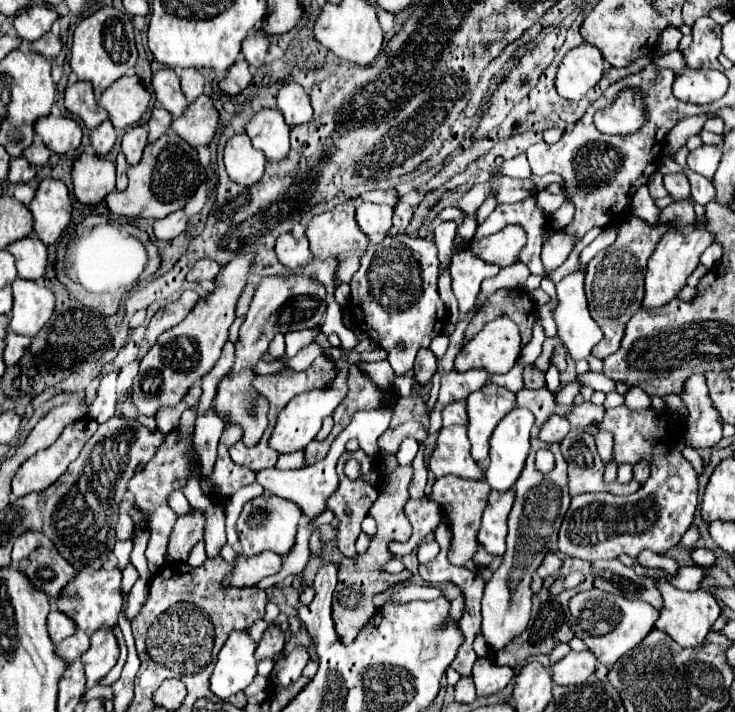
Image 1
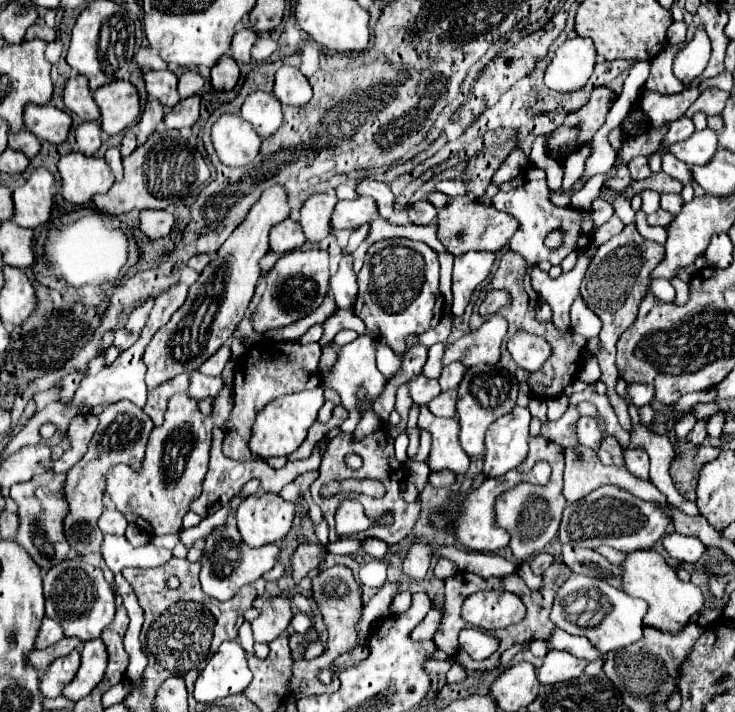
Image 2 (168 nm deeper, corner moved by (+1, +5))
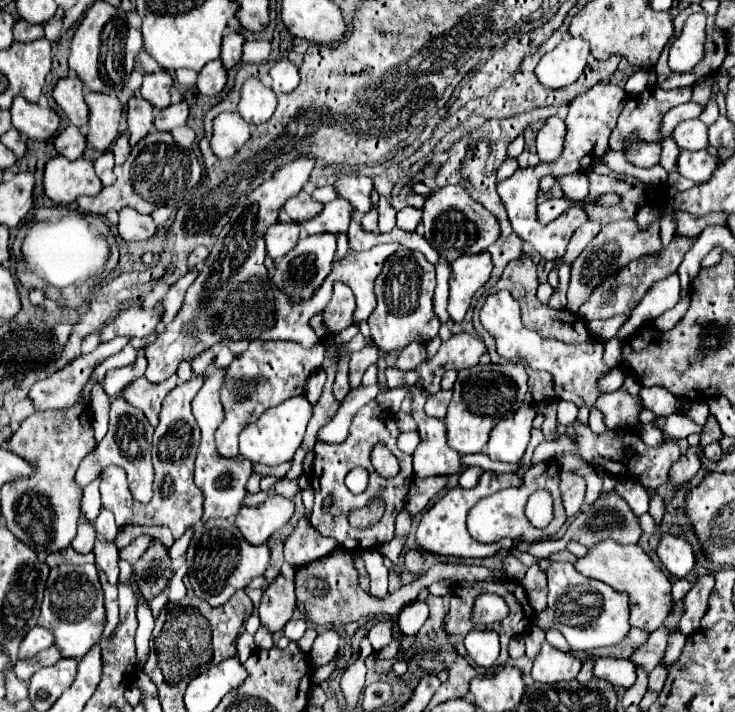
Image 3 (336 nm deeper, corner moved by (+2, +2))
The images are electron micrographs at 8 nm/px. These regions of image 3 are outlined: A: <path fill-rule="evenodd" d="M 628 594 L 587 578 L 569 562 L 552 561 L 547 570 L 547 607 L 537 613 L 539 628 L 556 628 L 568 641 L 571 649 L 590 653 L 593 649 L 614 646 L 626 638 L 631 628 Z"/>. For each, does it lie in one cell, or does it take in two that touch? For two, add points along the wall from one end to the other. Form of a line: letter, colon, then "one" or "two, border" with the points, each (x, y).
A: one

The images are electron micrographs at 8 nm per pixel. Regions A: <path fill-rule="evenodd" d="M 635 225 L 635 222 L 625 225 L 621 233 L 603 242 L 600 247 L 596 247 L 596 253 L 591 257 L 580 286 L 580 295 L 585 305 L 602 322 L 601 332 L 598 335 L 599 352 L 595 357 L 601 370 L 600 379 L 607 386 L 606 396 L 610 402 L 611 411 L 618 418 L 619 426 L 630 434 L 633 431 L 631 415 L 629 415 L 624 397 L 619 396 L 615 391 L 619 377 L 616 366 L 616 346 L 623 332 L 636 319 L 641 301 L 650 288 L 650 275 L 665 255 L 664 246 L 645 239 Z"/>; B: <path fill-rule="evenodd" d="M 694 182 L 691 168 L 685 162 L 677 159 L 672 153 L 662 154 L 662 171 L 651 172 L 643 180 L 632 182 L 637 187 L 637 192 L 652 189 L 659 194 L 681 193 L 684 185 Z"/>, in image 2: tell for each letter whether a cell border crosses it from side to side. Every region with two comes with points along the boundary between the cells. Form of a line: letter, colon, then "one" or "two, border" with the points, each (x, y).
A: one
B: two, border (662, 169), (678, 182), (684, 184)

